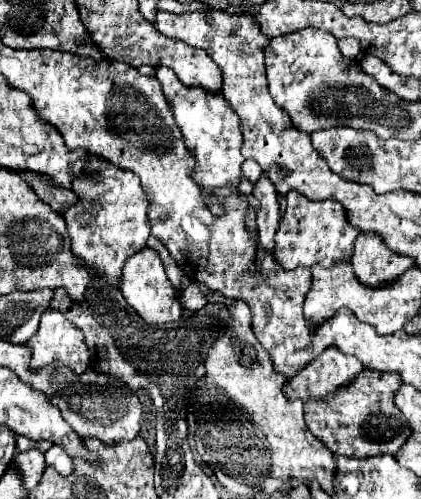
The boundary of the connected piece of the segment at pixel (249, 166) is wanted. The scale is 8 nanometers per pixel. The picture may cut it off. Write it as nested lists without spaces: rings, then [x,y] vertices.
[[[245,160],[243,166],[241,166],[241,174],[243,174],[251,184],[255,184],[255,182],[259,180],[259,176],[261,176],[261,168],[259,168],[259,164],[255,164],[255,160]]]

